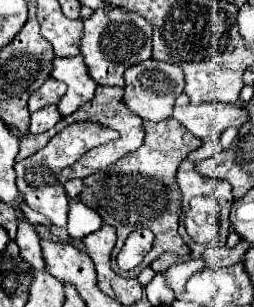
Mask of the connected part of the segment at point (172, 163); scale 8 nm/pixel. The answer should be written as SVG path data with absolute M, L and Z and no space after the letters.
M172 118L162 122L144 122L144 144L138 150L128 152L106 172L96 172L84 180L84 192L80 192L82 196L78 196L78 200L82 200L92 210L96 210L104 222L118 228L116 250L122 248L128 234L134 232L136 228L152 228L156 236L154 250L150 250L134 270L124 272L116 266L116 262L112 262L114 272L118 272L120 276L138 278L142 268L150 266L158 256L166 252L172 252L178 256L190 254L190 248L184 244L184 240L178 234L182 196L176 184L176 170L180 162L200 146L202 146L202 140L192 136L192 132L188 132L180 122Z

